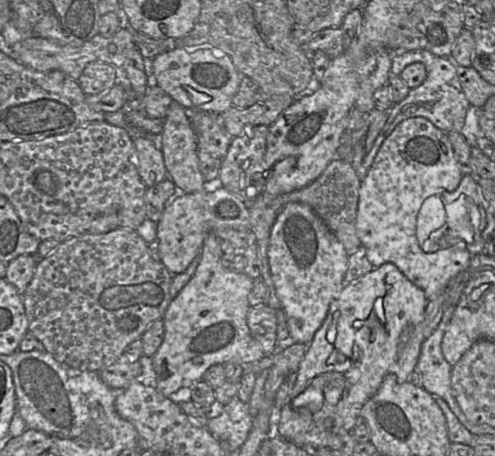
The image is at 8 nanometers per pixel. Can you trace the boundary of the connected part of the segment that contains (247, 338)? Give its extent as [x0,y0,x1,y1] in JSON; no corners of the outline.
[151,231,266,397]

